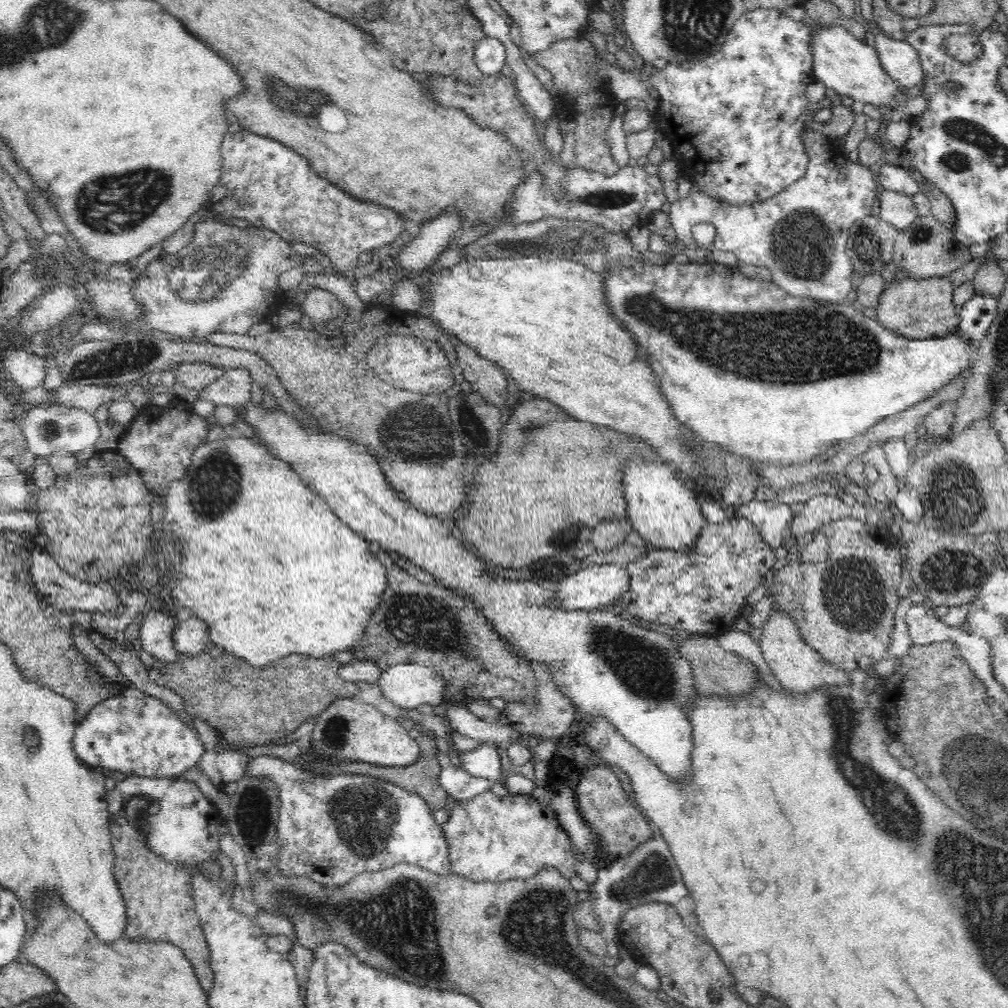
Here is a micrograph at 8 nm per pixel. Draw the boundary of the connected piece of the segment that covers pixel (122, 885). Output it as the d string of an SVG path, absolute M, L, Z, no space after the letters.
M124 811L109 813L111 845L115 856L114 874L126 905L126 936L132 940L164 940L176 945L194 966L194 972L209 993L213 988L214 974L210 970L209 946L195 911L192 896L190 871L180 865L172 865L160 855L156 855L146 843L145 830L134 828L125 817Z

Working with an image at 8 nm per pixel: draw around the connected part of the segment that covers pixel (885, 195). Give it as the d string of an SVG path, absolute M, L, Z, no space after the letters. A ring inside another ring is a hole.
M883 189L880 190L878 198L879 217L899 231L906 230L918 217L913 197L907 194Z

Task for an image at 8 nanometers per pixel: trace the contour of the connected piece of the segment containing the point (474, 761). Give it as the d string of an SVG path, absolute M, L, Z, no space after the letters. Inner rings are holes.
M480 744L473 751L462 753L459 758L460 766L473 776L487 778L495 783L504 780L500 763L502 757L496 748L488 744Z

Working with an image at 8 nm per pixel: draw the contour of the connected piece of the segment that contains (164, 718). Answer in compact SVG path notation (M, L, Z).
M128 686L128 690L122 696L116 696L112 700L104 700L88 716L81 720L76 727L73 736L73 747L79 759L90 765L104 766L110 770L124 772L128 776L144 776L148 778L166 777L173 778L180 772L197 767L200 757L206 752L202 741L198 739L198 731L192 724L188 726L171 709L156 697L147 695L144 691L134 690L134 686Z

